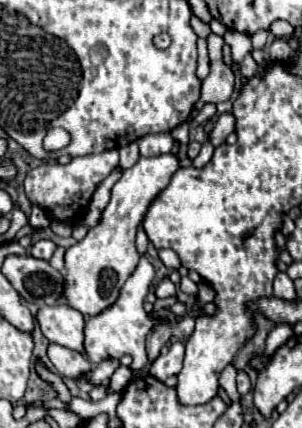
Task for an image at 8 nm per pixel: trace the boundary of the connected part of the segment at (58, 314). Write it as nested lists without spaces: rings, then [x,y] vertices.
[[[56,304],[42,308],[38,312],[38,322],[42,328],[42,334],[64,348],[76,350],[82,356],[86,356],[86,350],[82,348],[84,344],[84,316],[70,308],[68,304]]]

